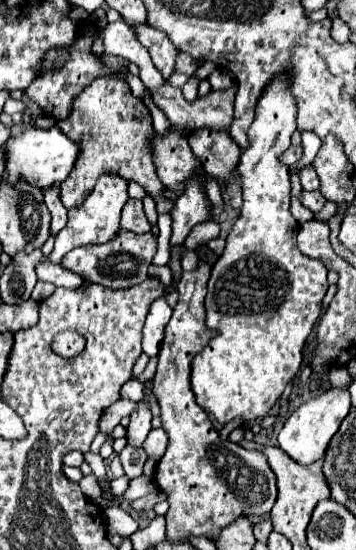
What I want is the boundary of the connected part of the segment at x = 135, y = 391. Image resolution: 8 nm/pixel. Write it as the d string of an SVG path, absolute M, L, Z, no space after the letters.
M131 378L121 386L121 398L125 400L141 400L141 396L143 396L143 384L137 382L135 378Z

